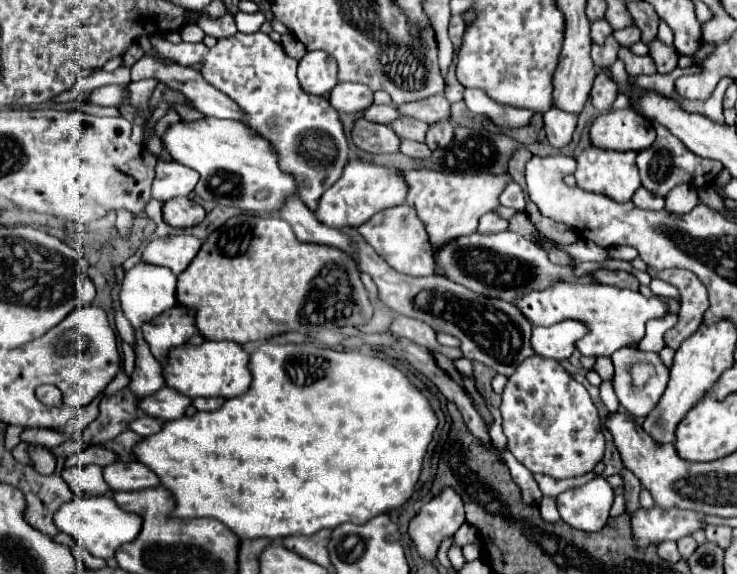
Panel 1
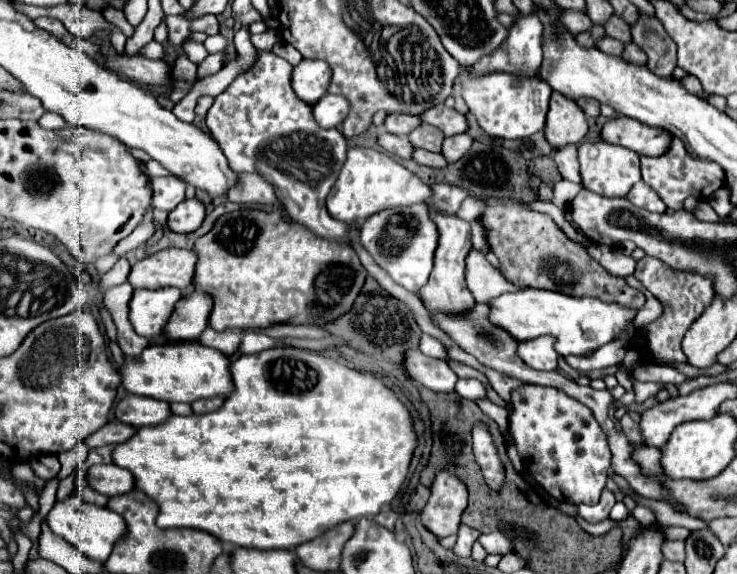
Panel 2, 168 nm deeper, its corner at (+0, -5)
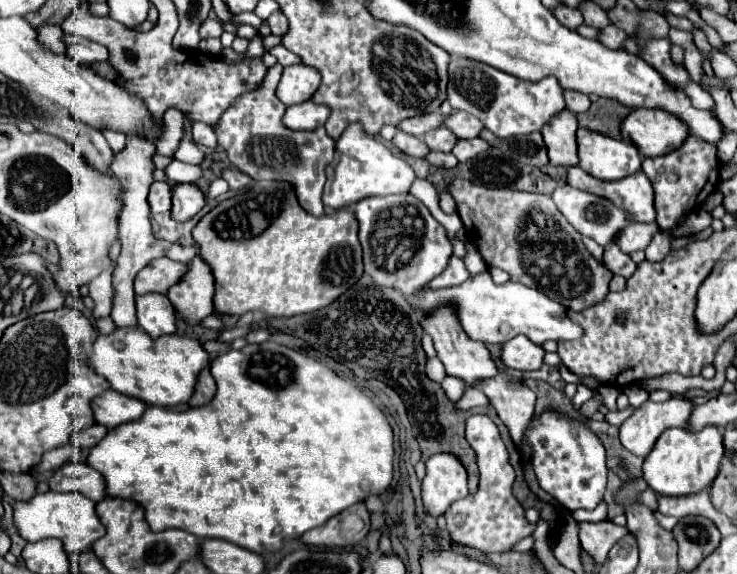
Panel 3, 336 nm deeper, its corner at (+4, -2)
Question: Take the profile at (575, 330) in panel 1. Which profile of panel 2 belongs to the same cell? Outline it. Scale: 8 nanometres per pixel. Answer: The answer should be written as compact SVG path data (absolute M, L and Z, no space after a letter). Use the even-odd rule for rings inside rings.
M546 335L518 343L518 357L532 369L554 371L558 367L558 353L554 351L554 339Z

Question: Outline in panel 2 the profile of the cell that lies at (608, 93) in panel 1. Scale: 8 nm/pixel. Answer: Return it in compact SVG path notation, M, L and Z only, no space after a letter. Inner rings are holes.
M578 99L576 101L580 105L580 109L588 115L588 117L598 117L600 115L600 103L596 99Z

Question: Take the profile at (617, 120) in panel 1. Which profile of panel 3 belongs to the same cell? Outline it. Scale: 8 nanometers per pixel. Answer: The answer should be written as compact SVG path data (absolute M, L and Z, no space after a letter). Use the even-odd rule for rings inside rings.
M632 110L620 124L622 140L632 142L646 156L670 154L686 138L688 130L682 120L664 110Z

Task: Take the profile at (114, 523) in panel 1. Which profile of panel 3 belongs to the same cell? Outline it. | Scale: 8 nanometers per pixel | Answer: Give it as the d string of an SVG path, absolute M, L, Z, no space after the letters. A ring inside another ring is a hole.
M78 492L36 494L28 502L12 502L12 506L18 532L24 540L38 542L44 538L60 538L70 554L90 550L90 544L94 544L94 540L102 538L106 532L106 528L102 528L102 522L98 520L98 514L94 512L94 502Z

